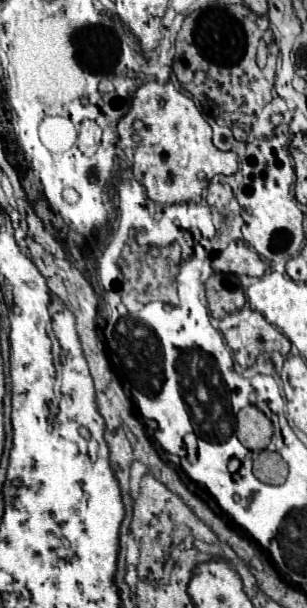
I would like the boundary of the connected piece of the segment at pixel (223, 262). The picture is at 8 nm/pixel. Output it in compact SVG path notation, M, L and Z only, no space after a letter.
M232 241L218 257L214 259L212 267L222 273L234 273L234 275L250 275L250 277L262 277L270 265L250 249L244 241Z

